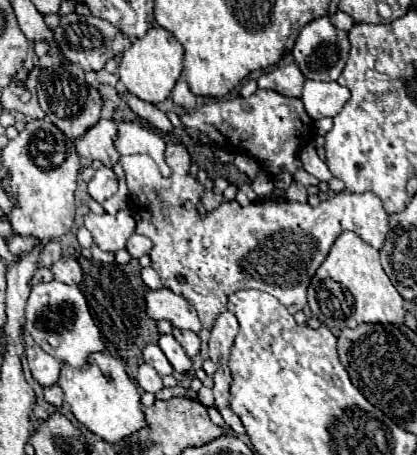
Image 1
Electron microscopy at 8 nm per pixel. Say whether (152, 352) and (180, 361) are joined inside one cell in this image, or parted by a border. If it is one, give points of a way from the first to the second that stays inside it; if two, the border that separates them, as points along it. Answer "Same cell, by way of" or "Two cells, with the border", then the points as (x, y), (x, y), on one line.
Two cells, with the border (158, 343), (158, 345), (161, 347), (161, 350), (163, 350), (163, 352), (165, 353), (167, 360), (169, 360), (171, 366), (173, 366), (175, 374)

